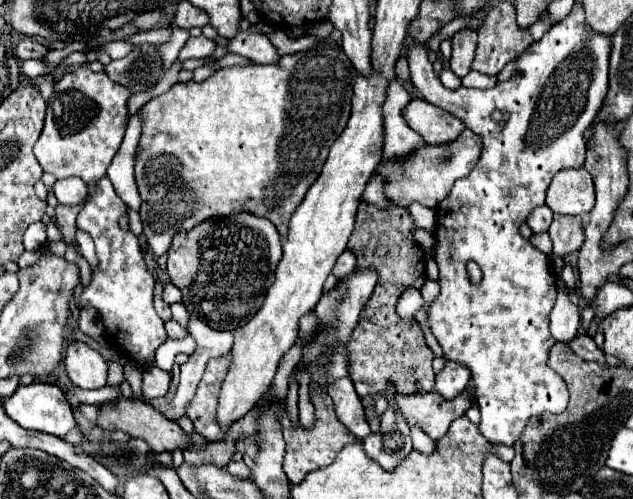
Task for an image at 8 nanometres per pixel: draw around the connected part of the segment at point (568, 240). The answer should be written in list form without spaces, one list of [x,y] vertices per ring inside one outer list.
[[[555,215],[553,223],[549,227],[549,235],[553,239],[553,255],[565,257],[581,249],[585,237],[583,237],[583,225],[581,217],[575,215]]]

